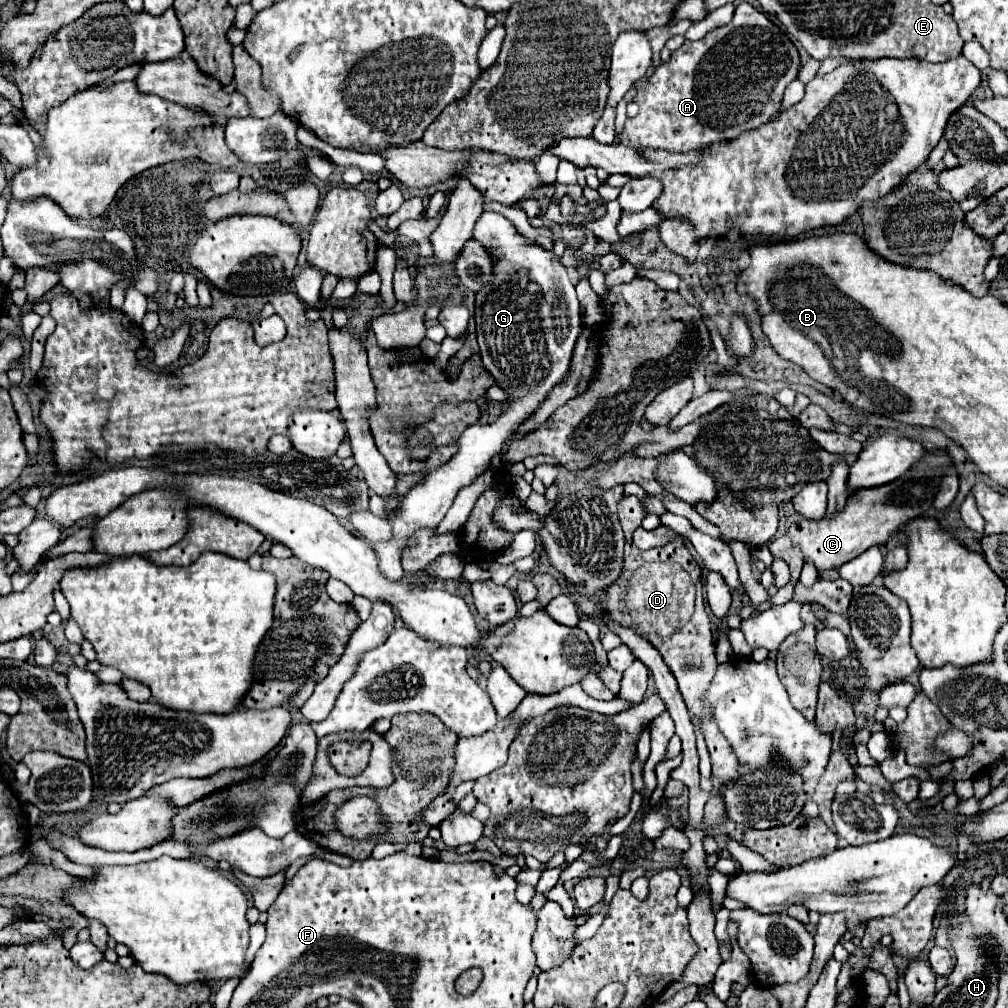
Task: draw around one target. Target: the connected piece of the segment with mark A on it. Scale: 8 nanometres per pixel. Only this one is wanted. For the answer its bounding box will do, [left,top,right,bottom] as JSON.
[621,2,799,152]

